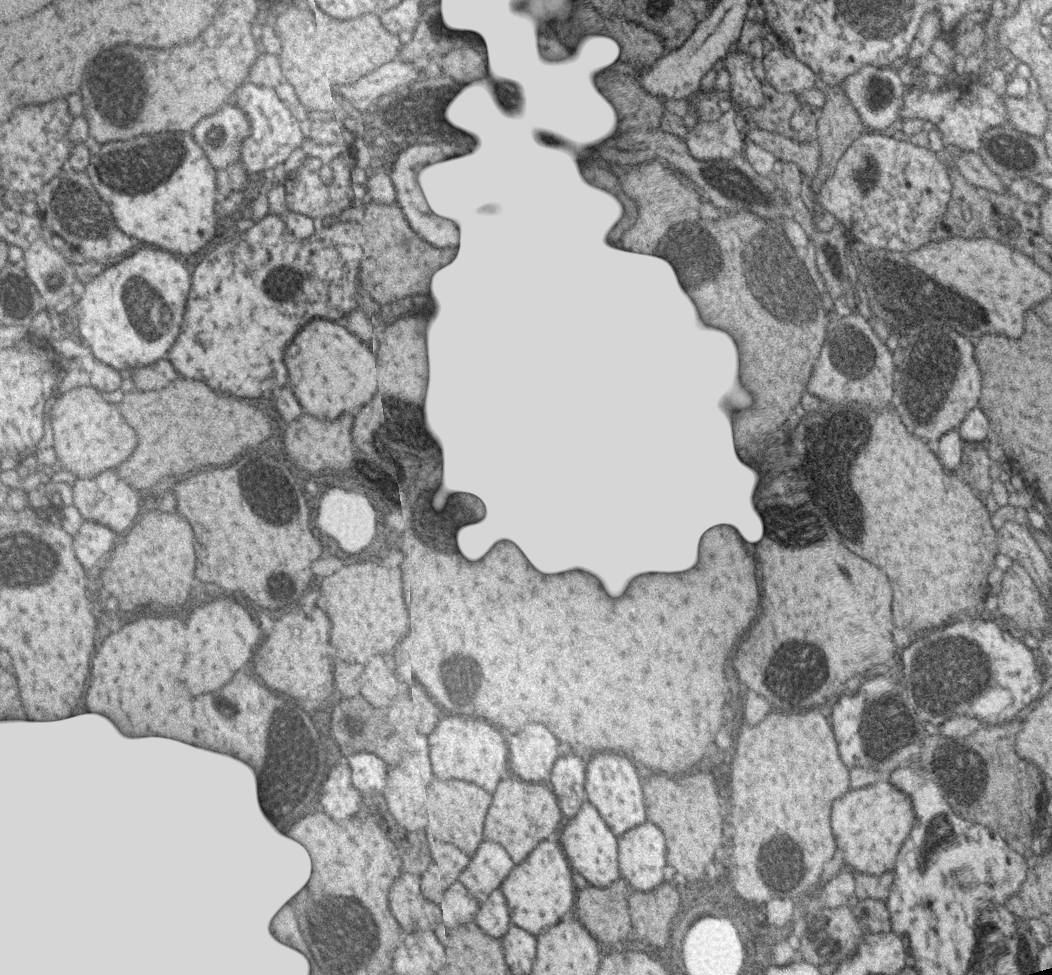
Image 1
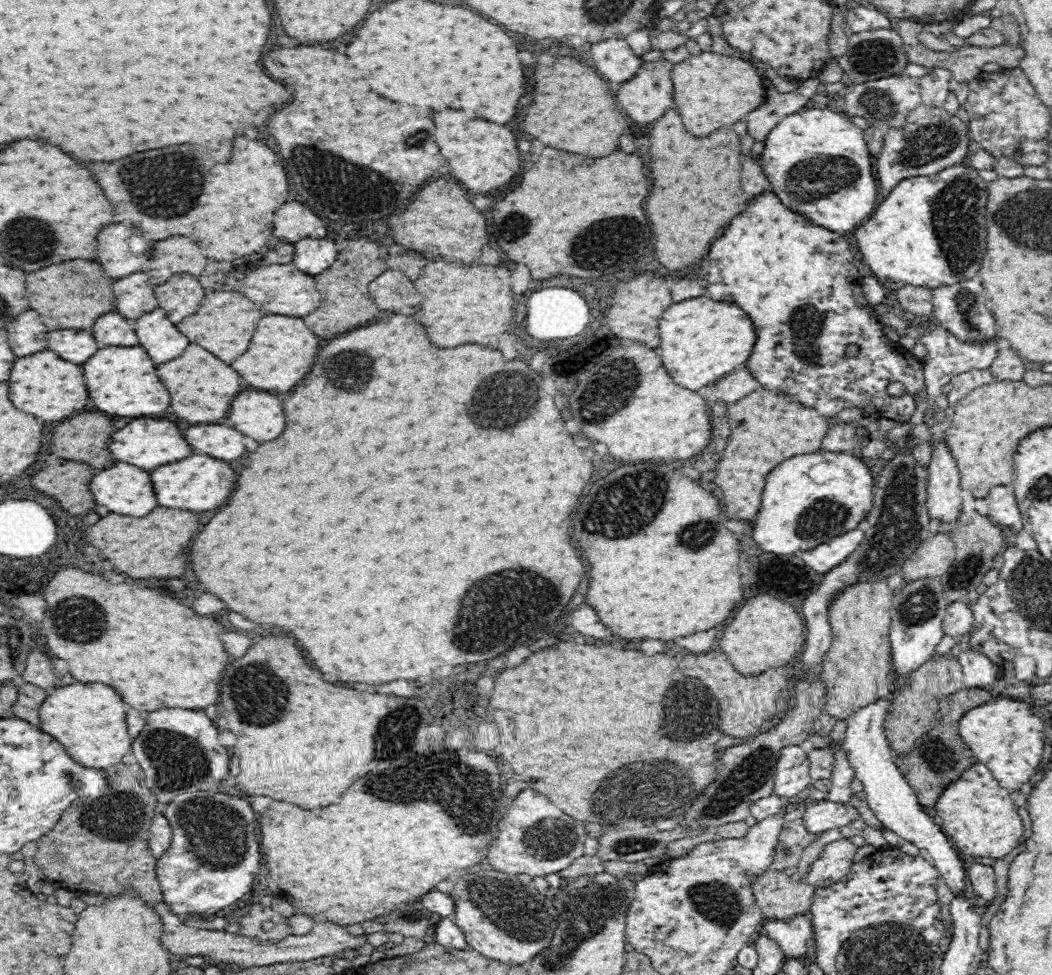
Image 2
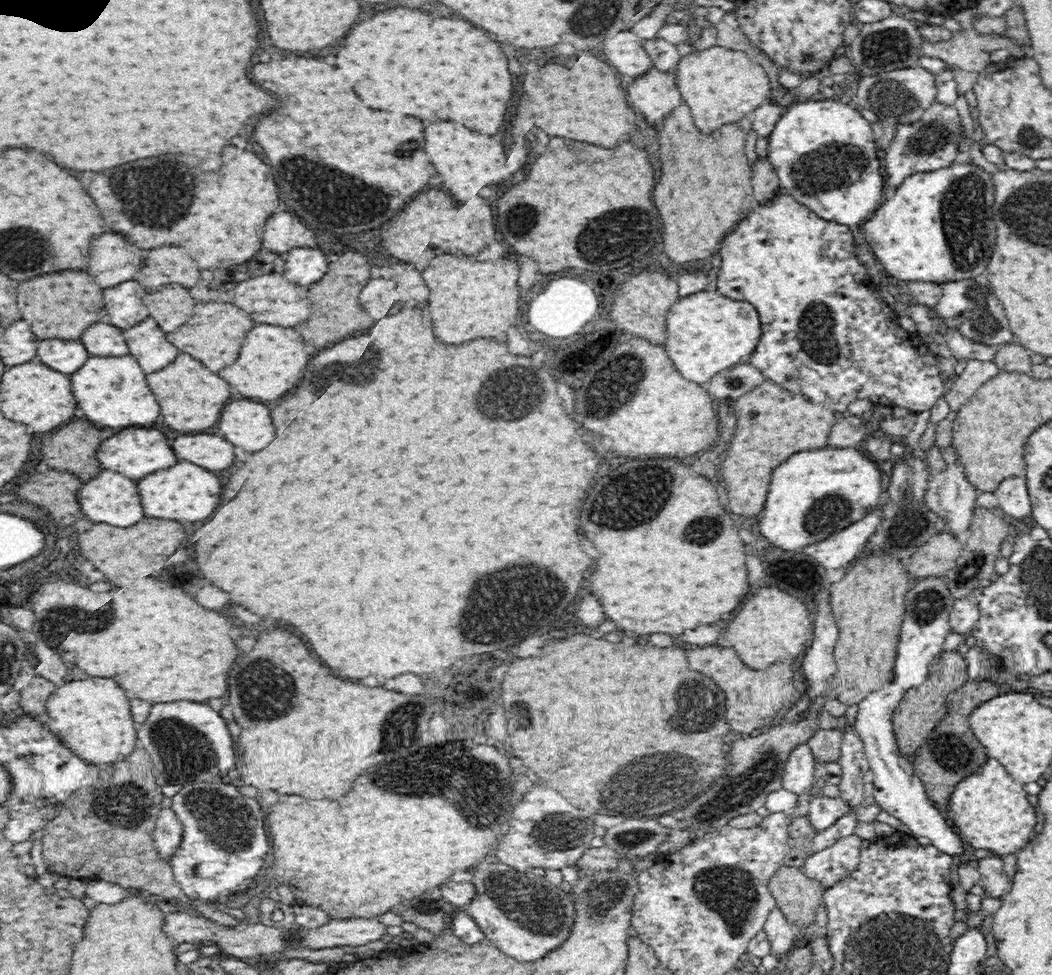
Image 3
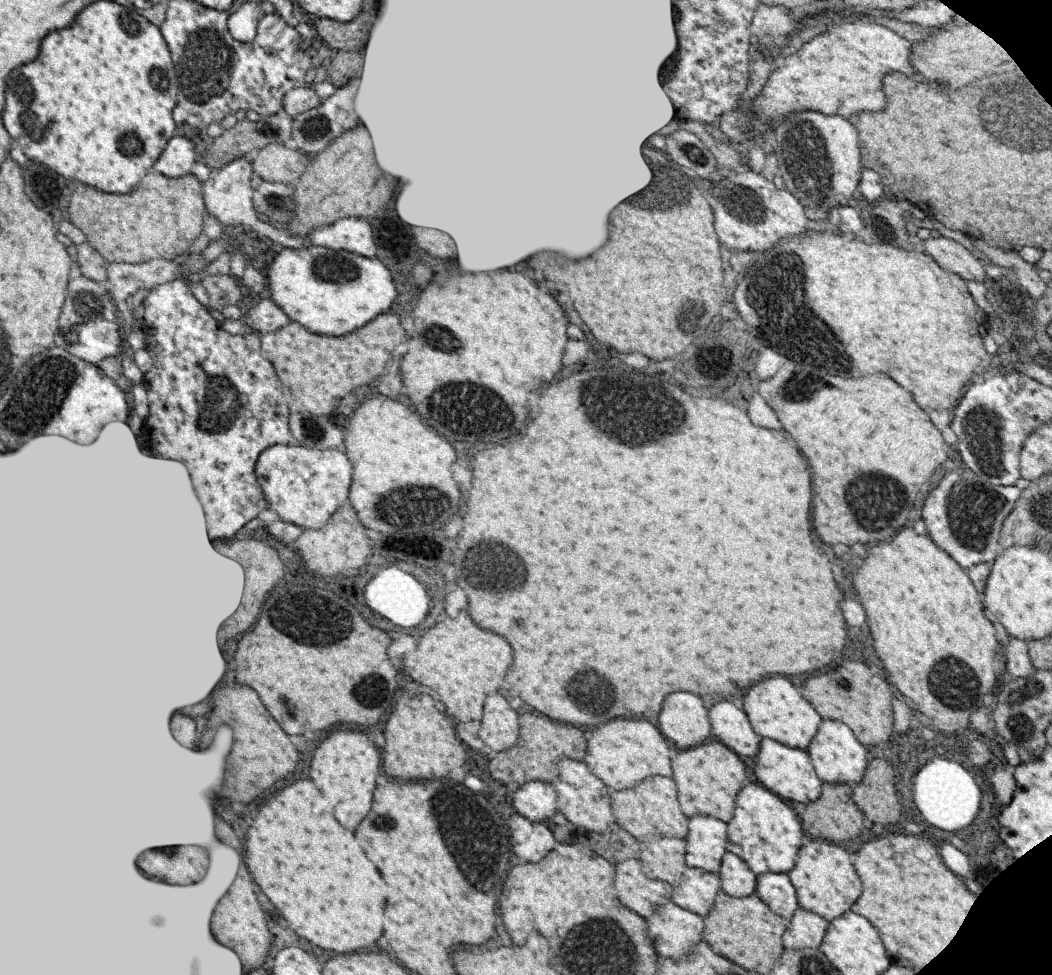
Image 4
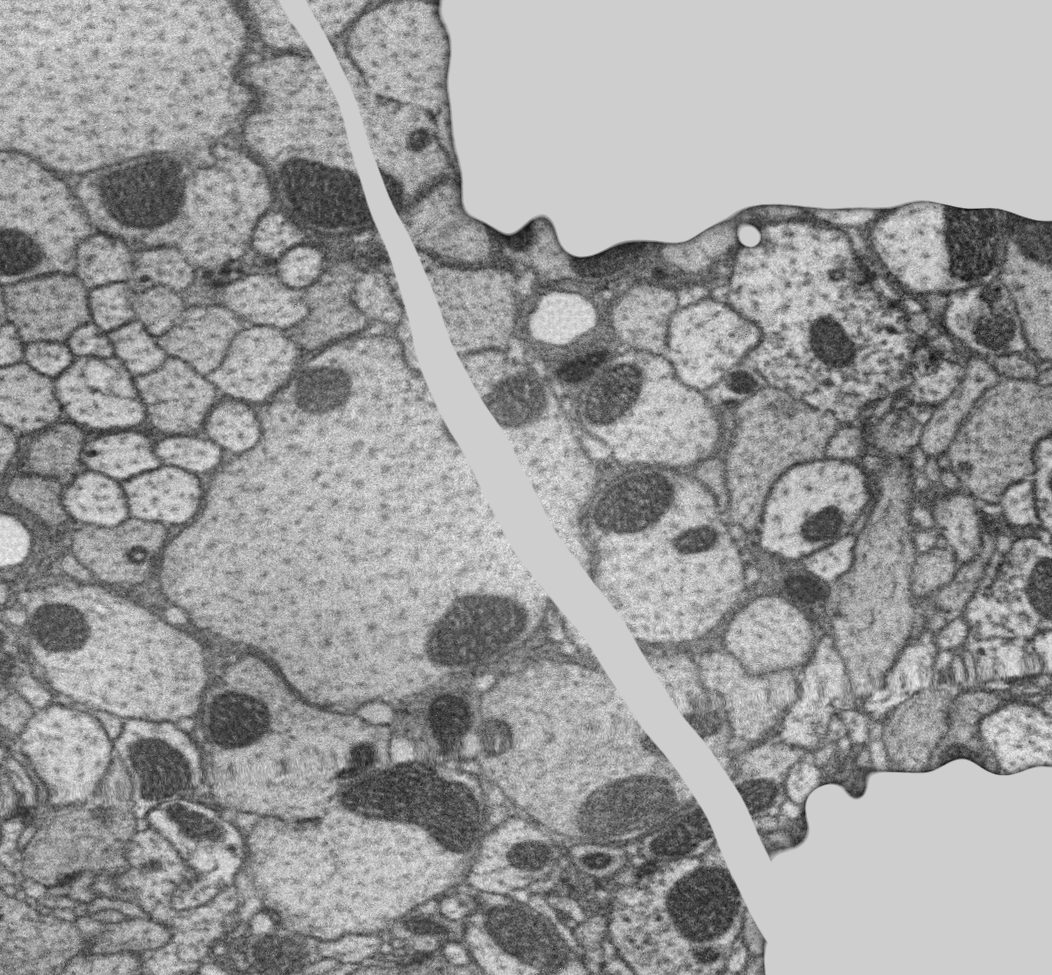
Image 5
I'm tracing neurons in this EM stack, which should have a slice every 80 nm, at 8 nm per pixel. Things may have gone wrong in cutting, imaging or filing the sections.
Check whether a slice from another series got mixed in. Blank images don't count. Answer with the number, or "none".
none

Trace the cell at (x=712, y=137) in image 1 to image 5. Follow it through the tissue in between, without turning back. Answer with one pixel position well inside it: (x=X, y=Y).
(x=803, y=784)

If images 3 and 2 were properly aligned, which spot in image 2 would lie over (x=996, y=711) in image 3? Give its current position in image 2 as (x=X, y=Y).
(x=987, y=720)

